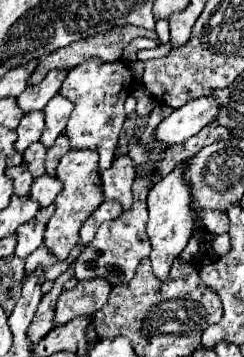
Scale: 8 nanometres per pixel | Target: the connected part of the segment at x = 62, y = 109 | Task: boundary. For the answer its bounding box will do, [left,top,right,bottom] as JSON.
[40,95,74,149]

